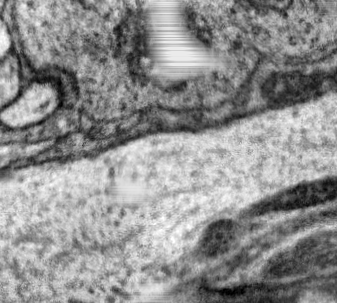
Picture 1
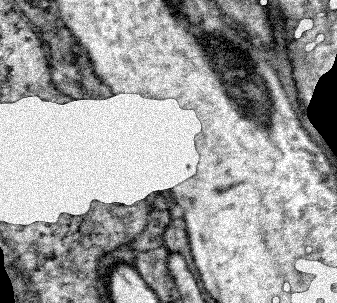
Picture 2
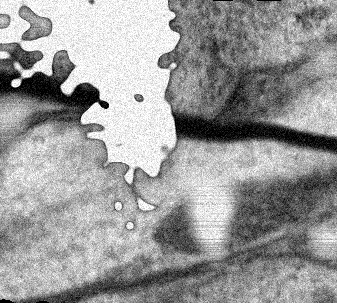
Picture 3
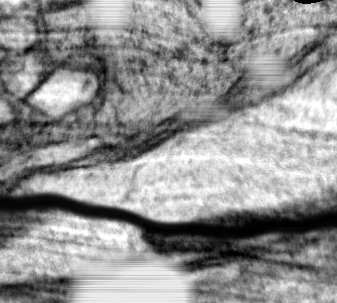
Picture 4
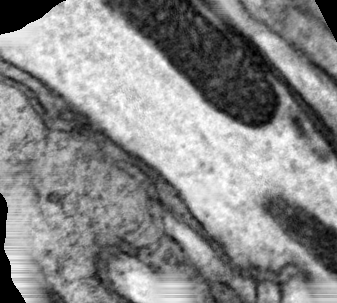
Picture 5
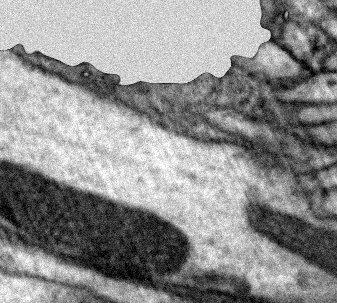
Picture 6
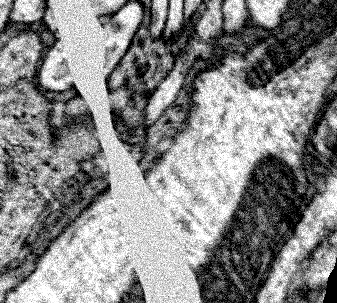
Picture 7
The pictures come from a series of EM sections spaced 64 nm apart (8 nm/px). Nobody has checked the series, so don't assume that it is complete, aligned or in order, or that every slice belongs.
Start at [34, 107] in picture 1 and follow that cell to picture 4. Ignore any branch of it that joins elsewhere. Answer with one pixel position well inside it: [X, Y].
[65, 89]

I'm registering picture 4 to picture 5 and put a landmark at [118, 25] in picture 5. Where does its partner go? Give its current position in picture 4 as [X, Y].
[307, 188]

